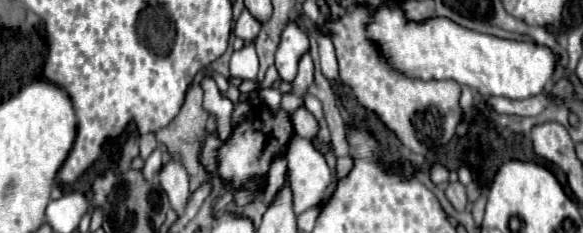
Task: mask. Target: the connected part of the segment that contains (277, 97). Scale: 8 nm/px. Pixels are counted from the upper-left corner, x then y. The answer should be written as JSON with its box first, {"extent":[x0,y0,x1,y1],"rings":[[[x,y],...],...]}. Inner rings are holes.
{"extent":[259,88,281,110],"rings":[[[266,88],[259,90],[259,96],[262,102],[271,108],[271,110],[278,110],[281,102],[281,92],[275,88]]]}

